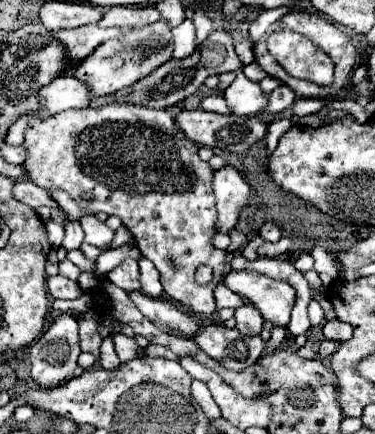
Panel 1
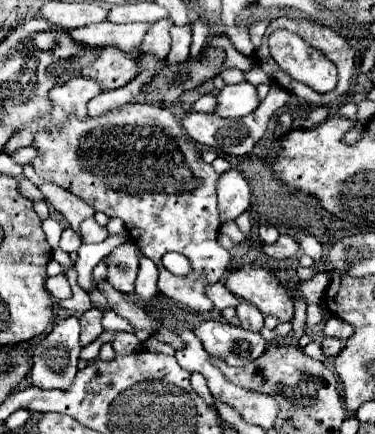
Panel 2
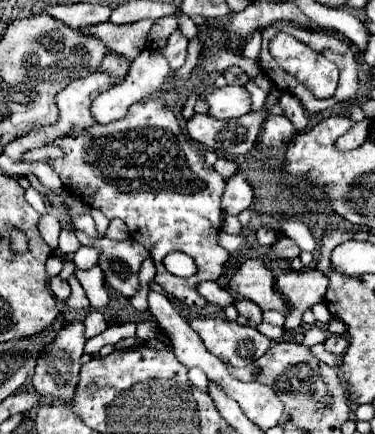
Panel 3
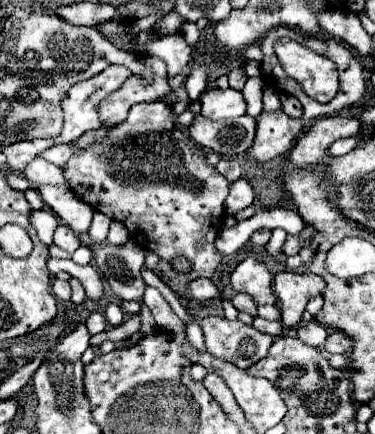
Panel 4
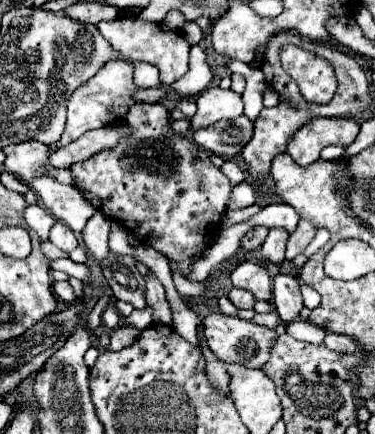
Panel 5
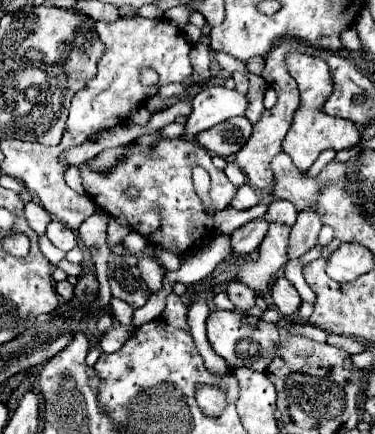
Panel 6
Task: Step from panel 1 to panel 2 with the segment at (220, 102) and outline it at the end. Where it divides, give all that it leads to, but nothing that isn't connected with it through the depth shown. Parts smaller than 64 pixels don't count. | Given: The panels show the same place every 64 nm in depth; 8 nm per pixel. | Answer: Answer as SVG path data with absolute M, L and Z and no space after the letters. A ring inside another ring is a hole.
M204 95L192 105L192 109L196 112L212 113L216 109L216 104L216 96Z

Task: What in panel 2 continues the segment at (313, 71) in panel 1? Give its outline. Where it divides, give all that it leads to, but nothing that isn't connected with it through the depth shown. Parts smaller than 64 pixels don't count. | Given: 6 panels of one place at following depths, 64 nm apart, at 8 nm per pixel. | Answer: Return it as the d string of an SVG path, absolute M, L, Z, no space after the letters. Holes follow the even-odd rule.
M288 30L270 34L270 54L286 74L319 93L329 92L337 85L336 66L322 52Z

